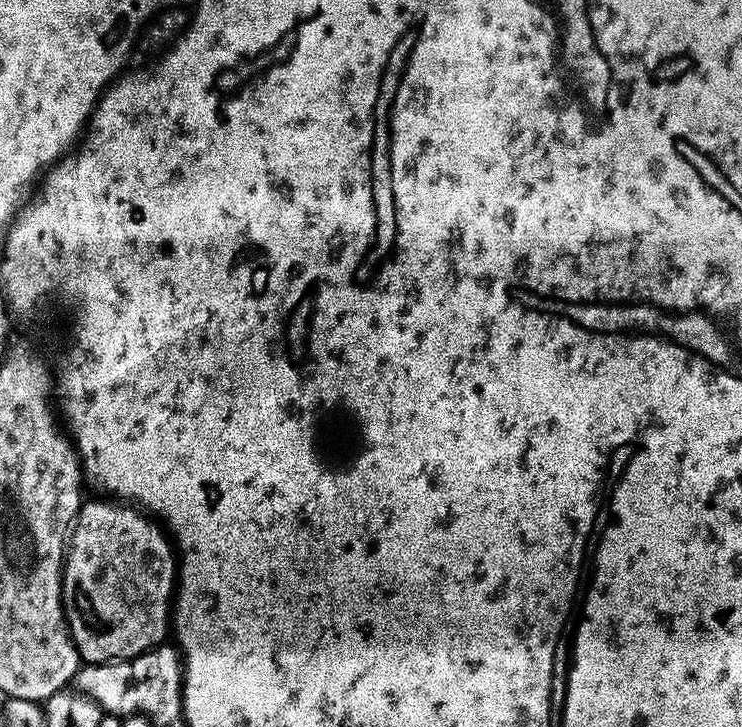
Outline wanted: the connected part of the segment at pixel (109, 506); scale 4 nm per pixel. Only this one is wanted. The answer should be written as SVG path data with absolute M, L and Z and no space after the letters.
M108 498L96 499L100 500L85 499L81 503L76 522L70 529L62 598L64 617L81 661L84 664L111 664L113 660L132 660L169 639L178 583L178 552L169 533L141 509Z

